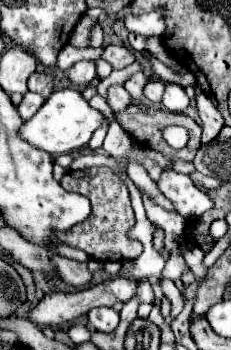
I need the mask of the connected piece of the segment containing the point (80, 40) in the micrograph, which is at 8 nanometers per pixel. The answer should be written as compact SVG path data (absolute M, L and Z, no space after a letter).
M82 18L78 24L76 24L76 28L72 30L72 34L70 34L70 44L72 46L78 46L78 48L86 48L88 46L88 38L90 38L90 28L94 26L96 22L94 20L90 20L90 18Z

